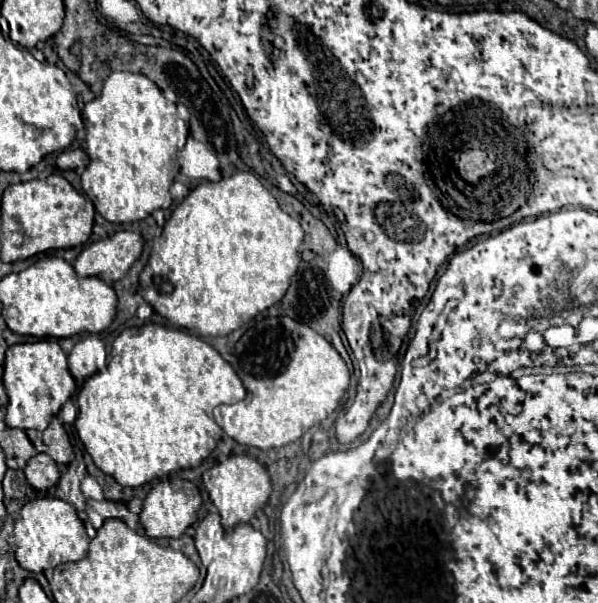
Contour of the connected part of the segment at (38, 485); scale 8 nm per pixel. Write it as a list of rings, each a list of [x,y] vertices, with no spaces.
[[[37,454],[37,456],[33,456],[27,462],[25,476],[27,476],[27,482],[35,490],[47,490],[47,488],[51,488],[51,486],[57,484],[57,480],[59,480],[59,468],[57,468],[57,464],[53,462],[51,456]]]

